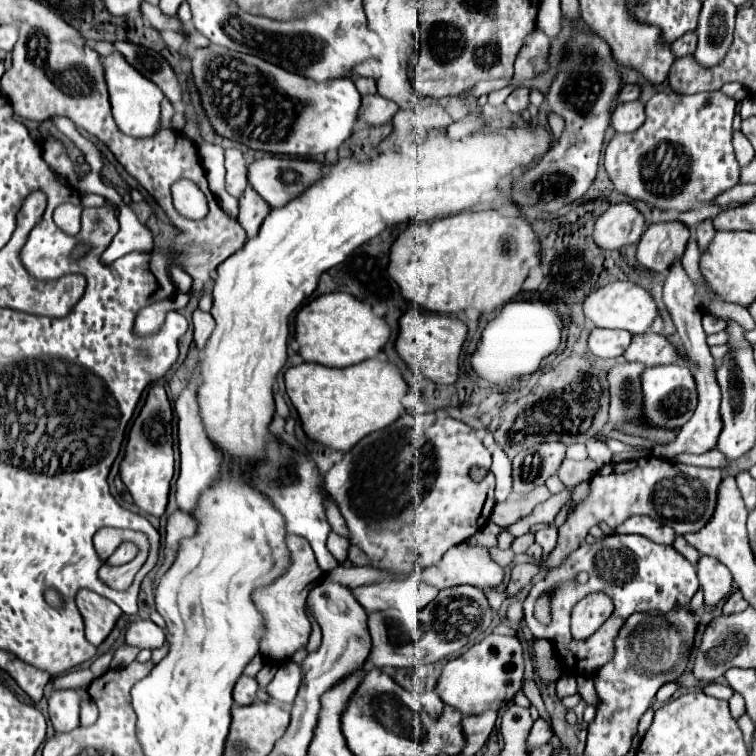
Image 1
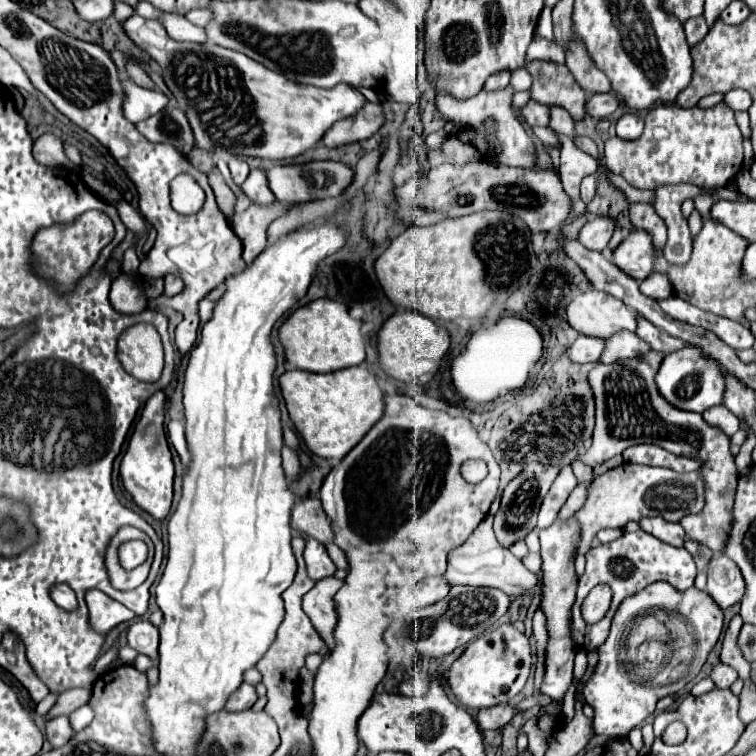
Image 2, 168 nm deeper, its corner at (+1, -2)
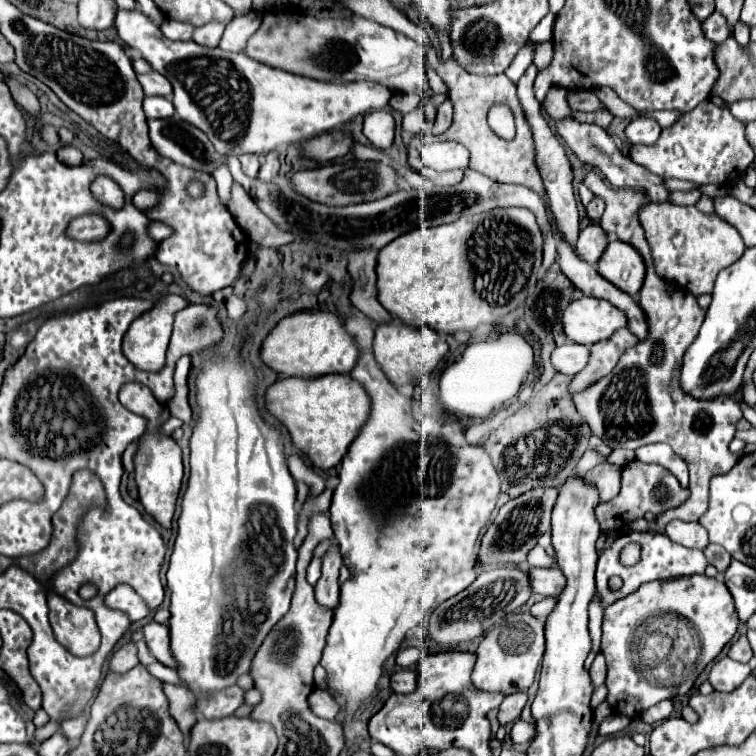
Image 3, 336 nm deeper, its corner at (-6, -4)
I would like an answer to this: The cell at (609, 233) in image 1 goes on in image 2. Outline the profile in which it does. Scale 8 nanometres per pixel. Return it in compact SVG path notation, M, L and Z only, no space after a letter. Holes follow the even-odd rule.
M609 215L595 217L593 221L587 221L585 227L579 231L579 243L589 249L603 251L615 233L615 227L617 227L617 221L613 217Z

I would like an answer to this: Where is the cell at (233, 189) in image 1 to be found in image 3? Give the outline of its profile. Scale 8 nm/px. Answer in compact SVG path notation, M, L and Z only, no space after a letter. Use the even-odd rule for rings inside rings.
M240 155L240 163L244 173L248 173L248 177L256 177L258 169L260 169L260 161L258 155Z

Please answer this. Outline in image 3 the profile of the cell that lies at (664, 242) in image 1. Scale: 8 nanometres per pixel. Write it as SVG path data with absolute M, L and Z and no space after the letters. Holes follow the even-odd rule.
M614 239L608 243L598 261L598 273L606 277L606 281L634 297L642 289L646 265L640 253L632 249L632 245Z

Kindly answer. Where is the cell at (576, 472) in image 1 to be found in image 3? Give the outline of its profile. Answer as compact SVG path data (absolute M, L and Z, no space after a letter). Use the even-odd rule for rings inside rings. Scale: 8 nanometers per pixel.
M596 171L586 173L584 185L606 203L600 227L608 235L614 233L620 241L636 247L636 251L646 263L646 277L638 293L638 305L646 315L648 335L644 341L638 341L632 349L624 351L616 369L608 377L604 377L604 381L598 381L596 385L584 389L584 393L578 393L574 397L574 405L582 415L584 423L590 427L590 431L612 449L638 449L648 443L668 443L674 453L688 463L690 497L686 499L686 503L656 515L654 521L642 517L628 525L630 531L664 533L664 527L672 519L698 521L700 515L704 515L708 509L708 479L716 473L726 473L740 459L738 455L730 453L728 443L734 439L736 423L742 417L742 385L736 395L720 395L714 399L696 399L684 393L680 385L682 359L700 331L706 309L698 305L692 293L668 291L664 279L656 275L650 245L638 221L638 211L646 203L650 203L650 197L644 191L606 187L606 183L596 175Z

